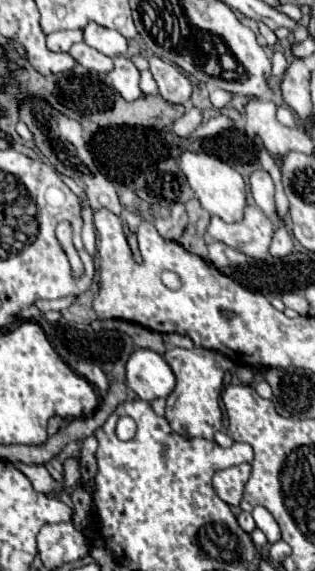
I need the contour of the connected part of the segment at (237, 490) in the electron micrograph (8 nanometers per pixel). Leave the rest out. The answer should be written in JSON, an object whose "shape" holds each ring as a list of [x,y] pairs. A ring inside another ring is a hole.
{"shape":[[[241,463],[223,471],[217,471],[213,475],[213,487],[217,491],[217,495],[229,503],[229,505],[239,505],[243,499],[243,489],[245,483],[251,477],[251,465],[249,463]]]}

